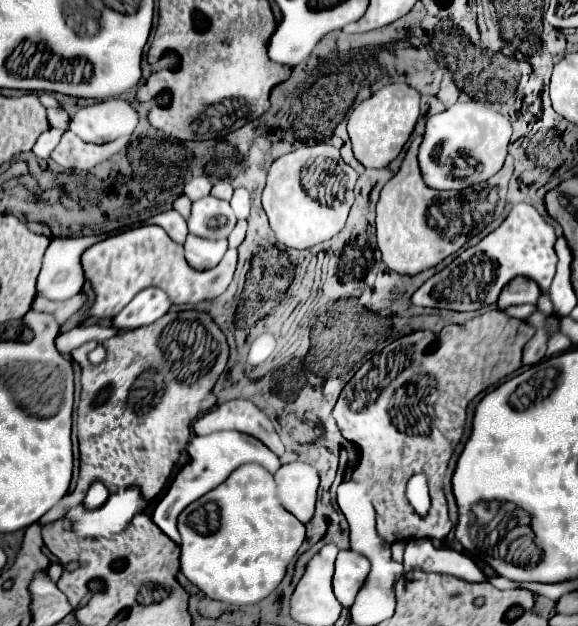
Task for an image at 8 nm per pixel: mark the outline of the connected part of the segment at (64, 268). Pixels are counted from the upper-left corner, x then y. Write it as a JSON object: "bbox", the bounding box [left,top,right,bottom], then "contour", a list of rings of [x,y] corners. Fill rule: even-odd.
{"bbox":[36,236,100,302],"contour":[[[100,236],[52,238],[44,254],[36,294],[54,302],[62,302],[78,294],[84,286],[82,254],[98,240]]]}

